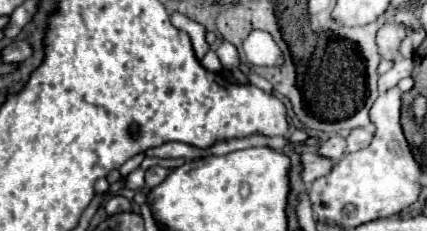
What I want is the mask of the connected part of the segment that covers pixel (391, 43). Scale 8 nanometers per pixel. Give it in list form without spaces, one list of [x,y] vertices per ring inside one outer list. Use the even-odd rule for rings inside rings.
[[[386,24],[378,30],[378,48],[380,48],[380,56],[384,60],[394,60],[394,54],[398,50],[398,44],[402,42],[402,38],[408,34],[408,30],[402,24]]]

